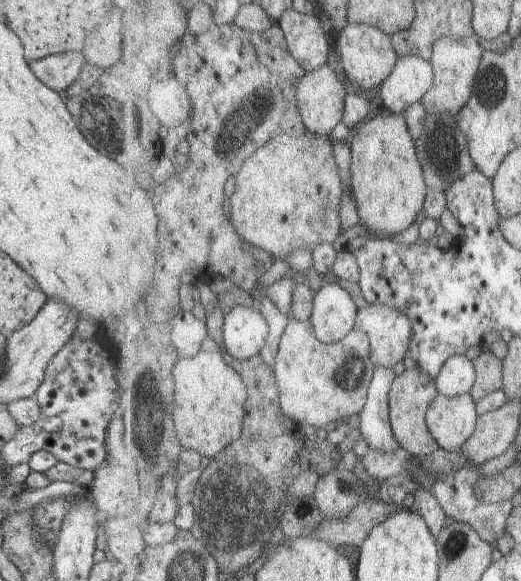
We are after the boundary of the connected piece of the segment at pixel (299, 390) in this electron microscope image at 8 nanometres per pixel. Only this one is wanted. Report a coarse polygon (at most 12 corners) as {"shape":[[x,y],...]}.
{"shape":[[289,315],[274,363],[300,426],[361,414],[379,368],[372,338],[338,343]]}

